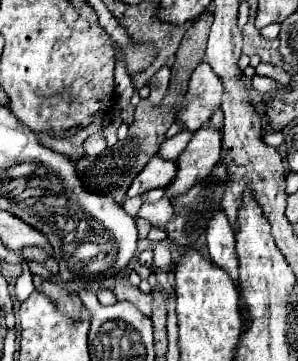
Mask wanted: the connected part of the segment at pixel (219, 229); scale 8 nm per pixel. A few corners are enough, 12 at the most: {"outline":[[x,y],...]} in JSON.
{"outline":[[216,214],[208,226],[210,258],[228,270],[236,290],[236,236],[226,214]]}

